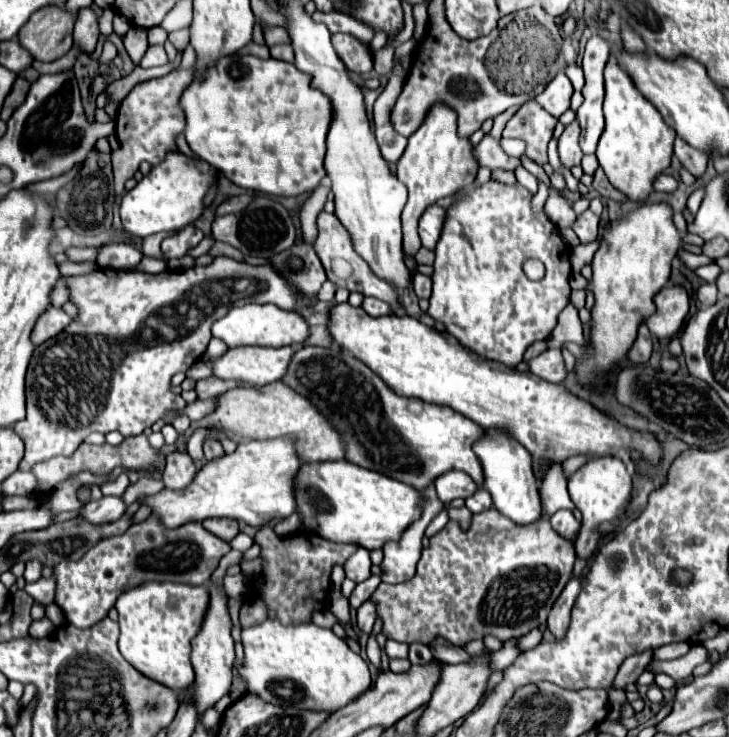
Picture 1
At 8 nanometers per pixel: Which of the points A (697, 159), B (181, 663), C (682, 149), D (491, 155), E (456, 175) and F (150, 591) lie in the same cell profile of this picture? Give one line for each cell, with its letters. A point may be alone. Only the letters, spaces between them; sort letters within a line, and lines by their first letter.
A C
B F
D
E

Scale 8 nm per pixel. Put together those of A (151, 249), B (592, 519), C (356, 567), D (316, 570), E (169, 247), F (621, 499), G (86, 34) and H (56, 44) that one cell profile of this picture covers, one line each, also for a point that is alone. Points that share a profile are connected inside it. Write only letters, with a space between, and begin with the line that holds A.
A
B F
C
D
E
G
H

